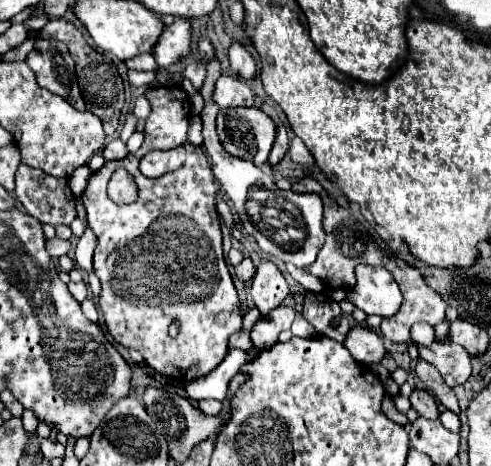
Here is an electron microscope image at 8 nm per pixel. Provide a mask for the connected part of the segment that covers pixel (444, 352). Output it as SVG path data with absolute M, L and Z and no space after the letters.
M418 345L420 357L432 363L444 377L448 387L462 385L470 377L470 355L458 345Z

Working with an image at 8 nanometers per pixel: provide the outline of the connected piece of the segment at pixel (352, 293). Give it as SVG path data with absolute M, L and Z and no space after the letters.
M358 265L356 285L346 293L346 301L354 303L368 315L390 317L400 309L402 293L394 277L384 267Z

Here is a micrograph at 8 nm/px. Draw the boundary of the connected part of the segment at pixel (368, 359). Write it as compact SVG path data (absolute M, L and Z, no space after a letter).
M356 325L350 329L350 335L346 337L344 345L352 353L352 357L364 365L378 363L386 355L382 339L374 331L370 331L368 327L362 327L362 325Z

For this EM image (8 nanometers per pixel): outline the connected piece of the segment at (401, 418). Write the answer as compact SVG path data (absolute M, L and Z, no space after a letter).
M385 396L382 402L382 411L390 420L399 425L404 425L407 421L405 414L396 408L393 400L388 396Z

